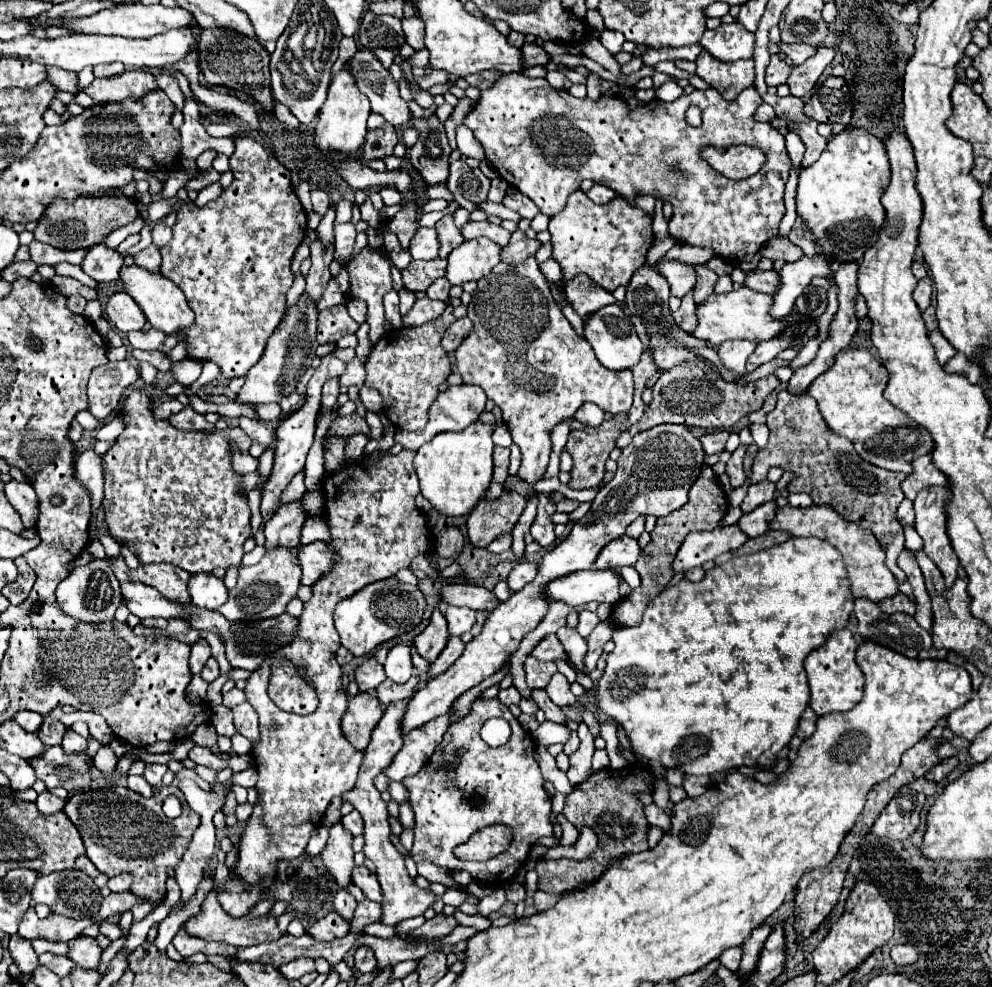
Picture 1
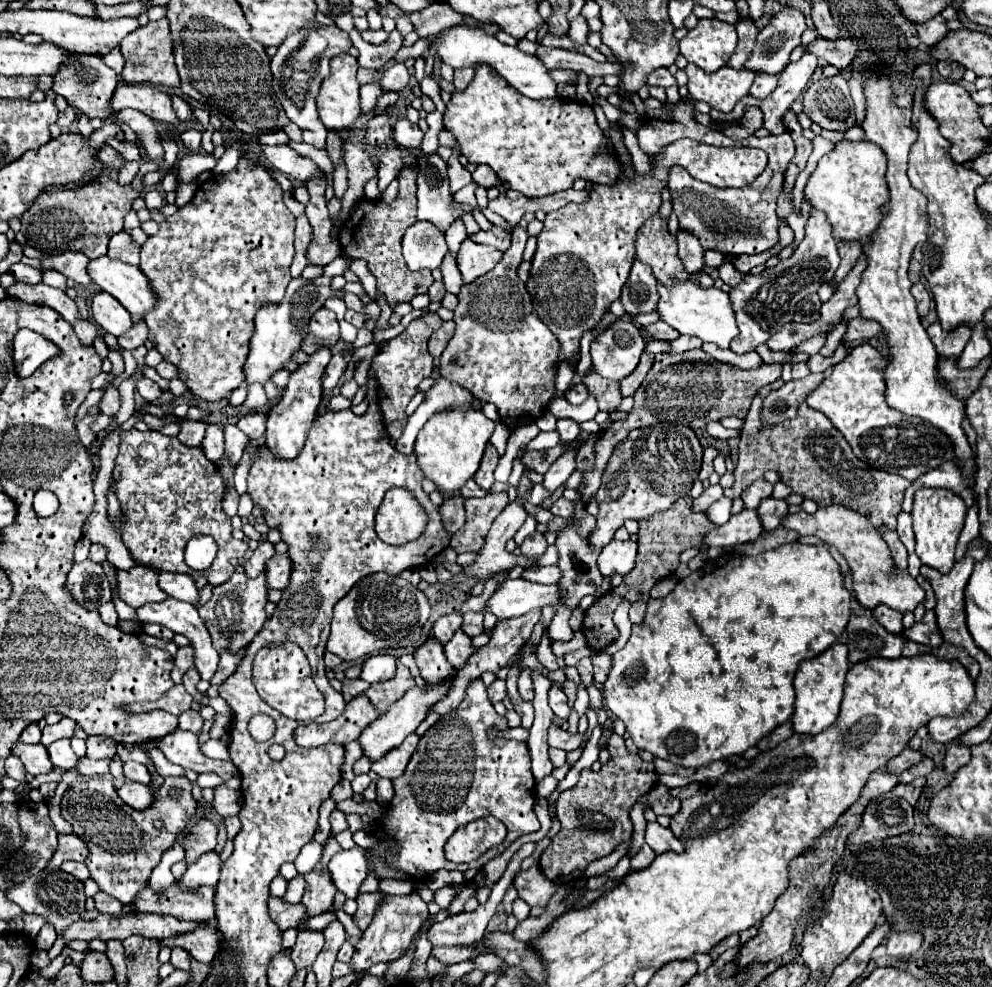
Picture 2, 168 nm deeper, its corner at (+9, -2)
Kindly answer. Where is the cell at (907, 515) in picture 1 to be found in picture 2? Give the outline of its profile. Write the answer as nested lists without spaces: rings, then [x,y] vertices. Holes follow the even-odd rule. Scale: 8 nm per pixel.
[[[900,512],[896,532],[898,532],[902,544],[906,546],[906,550],[912,554],[912,552],[914,552],[914,532],[912,532],[912,516],[910,516],[910,514]]]

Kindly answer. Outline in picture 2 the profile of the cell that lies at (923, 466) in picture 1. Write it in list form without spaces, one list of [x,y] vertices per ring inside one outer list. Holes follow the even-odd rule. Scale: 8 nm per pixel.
[[[946,462],[936,470],[930,470],[926,474],[922,474],[904,494],[904,504],[902,510],[910,512],[913,508],[914,492],[918,488],[950,488],[952,492],[956,492],[968,506],[974,504],[974,494],[972,494],[972,476],[966,478],[964,472],[960,470],[960,466],[956,466],[956,462]]]

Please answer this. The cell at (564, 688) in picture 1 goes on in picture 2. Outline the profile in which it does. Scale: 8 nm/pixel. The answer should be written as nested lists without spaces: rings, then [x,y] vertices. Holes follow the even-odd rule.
[[[556,684],[550,688],[550,708],[554,710],[554,714],[556,714],[560,720],[568,720],[568,716],[570,716],[568,698],[566,698],[566,694],[562,692],[562,688],[556,686]]]

